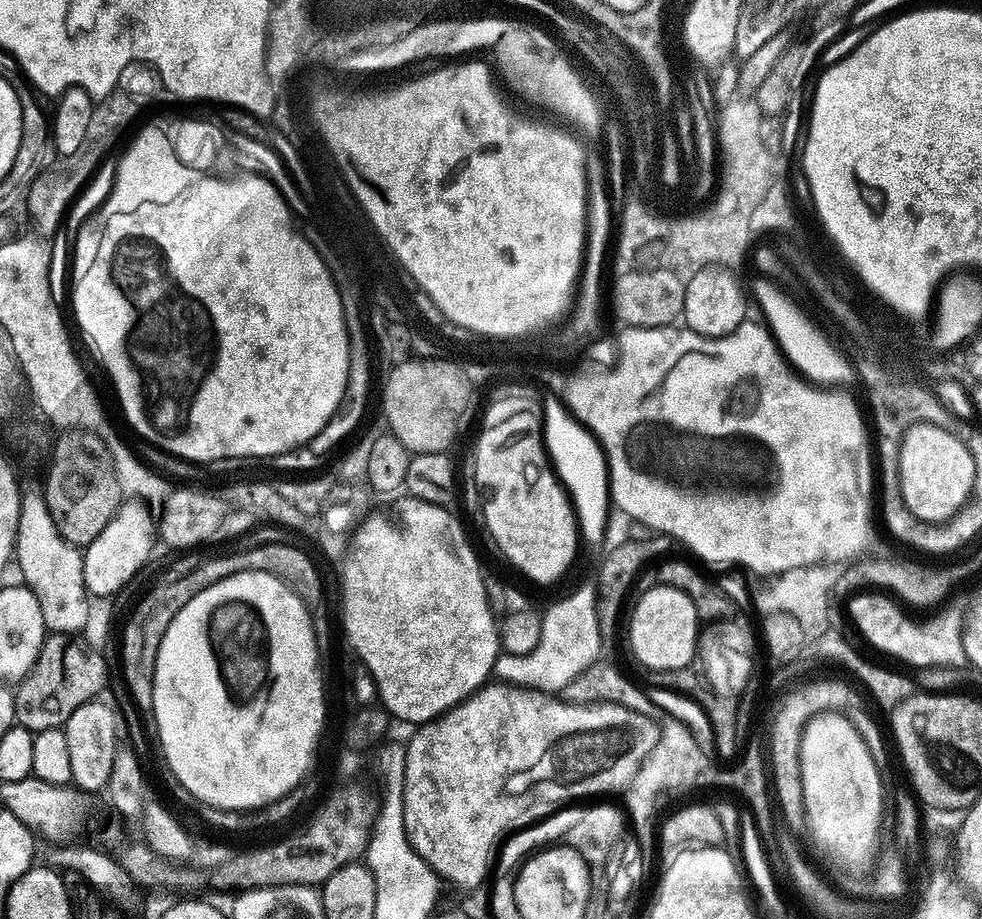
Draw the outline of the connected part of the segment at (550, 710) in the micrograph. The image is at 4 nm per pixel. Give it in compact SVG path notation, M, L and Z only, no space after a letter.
M503 682L485 683L484 687L473 692L461 704L449 708L447 712L437 716L435 720L429 720L427 724L419 725L413 732L416 733L413 734L412 741L407 741L405 750L403 800L406 838L409 840L412 850L429 864L441 881L449 880L450 883L457 884L462 888L461 890L474 889L489 879L501 844L513 832L519 832L521 828L527 828L543 821L544 817L552 815L553 812L571 805L573 802L583 801L580 800L583 796L600 798L608 794L611 788L620 788L621 784L625 784L625 781L628 781L632 776L637 761L652 746L653 737L656 736L652 724L649 724L642 714L638 714L634 710L626 710L626 706L586 709L581 705L572 708L559 695L535 692L533 688L520 688L516 684Z

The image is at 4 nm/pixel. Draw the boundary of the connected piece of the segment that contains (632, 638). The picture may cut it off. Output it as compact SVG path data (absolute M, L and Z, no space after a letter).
M662 583L655 587L646 589L632 608L632 617L628 620L628 644L637 662L644 668L653 668L656 672L687 669L697 657L696 607L689 596L682 594L682 590L674 590Z

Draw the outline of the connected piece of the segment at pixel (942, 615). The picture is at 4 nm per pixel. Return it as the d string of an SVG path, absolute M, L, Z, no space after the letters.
M872 590L853 595L847 601L846 612L848 616L849 614L852 615L857 630L878 651L885 652L888 656L897 656L898 659L905 660L906 663L913 664L916 668L932 668L935 664L941 664L944 668L960 668L965 667L966 664L964 654L966 608L965 605L960 605L958 601L951 600L949 599L939 609L941 612L937 616L932 616L929 620L922 621L921 624L916 620L911 620L903 612L905 609L895 599L884 594L877 594Z

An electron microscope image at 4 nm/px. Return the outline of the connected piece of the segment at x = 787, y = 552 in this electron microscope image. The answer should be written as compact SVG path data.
M745 320L725 336L700 336L691 330L683 331L676 326L664 334L657 328L629 330L623 337L626 355L616 372L608 372L608 376L592 376L592 380L576 380L572 388L562 388L563 403L572 400L568 411L604 449L611 503L625 511L632 522L645 524L653 533L685 544L697 556L697 561L705 560L708 564L734 564L740 570L748 564L760 572L772 572L796 564L808 564L808 560L820 560L820 556L844 556L856 552L856 548L864 544L864 536L868 536L869 525L874 520L874 504L864 504L860 492L856 492L856 452L852 452L852 448L860 444L860 431L866 428L866 421L858 418L861 405L857 397L836 394L832 387L815 389L799 382L775 337L764 324Z

